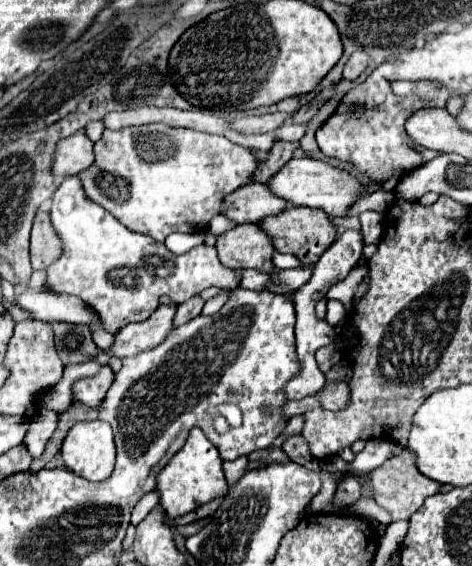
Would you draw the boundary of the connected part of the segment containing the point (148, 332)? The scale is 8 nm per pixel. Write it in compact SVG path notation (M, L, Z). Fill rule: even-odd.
M159 305L153 315L141 323L125 325L123 331L115 333L111 355L123 359L133 357L141 351L153 349L173 331L173 317L177 305Z

